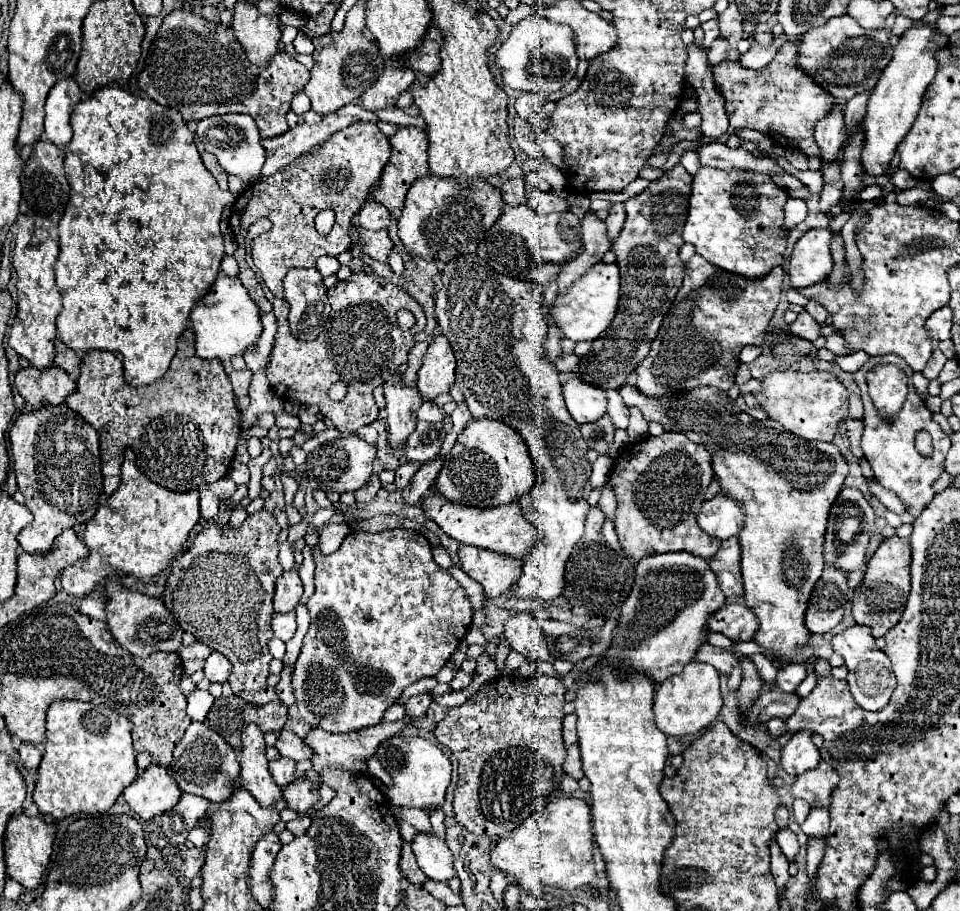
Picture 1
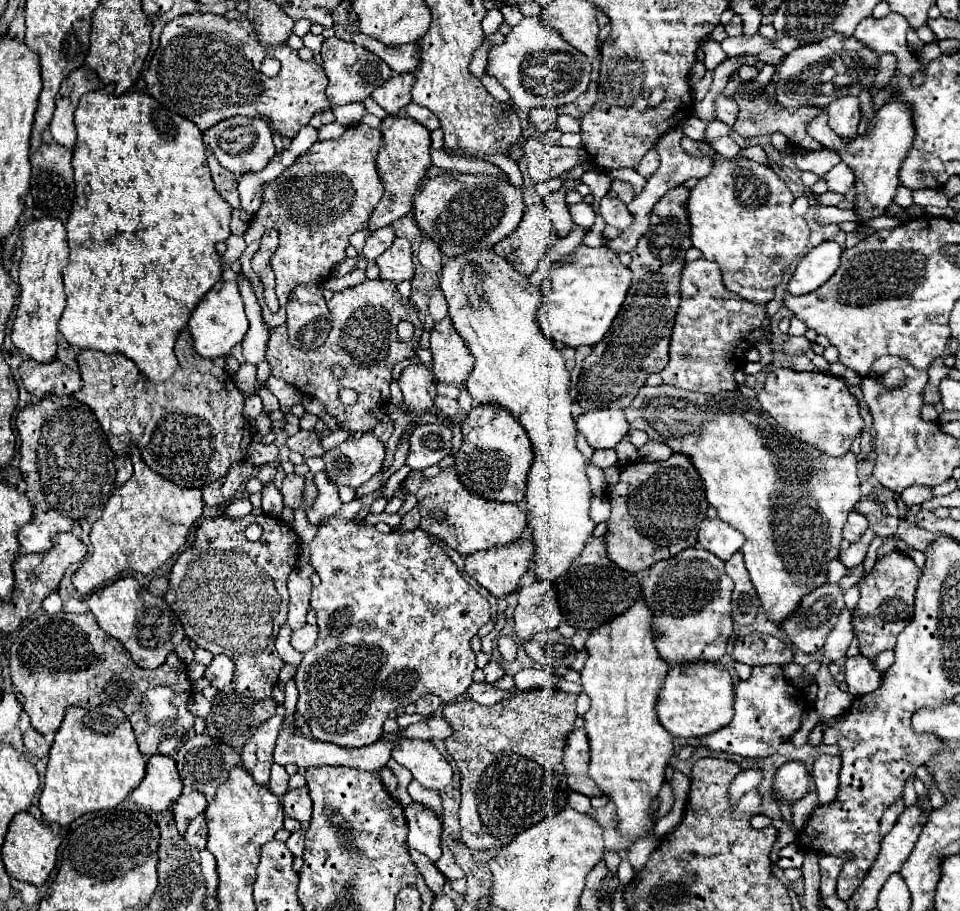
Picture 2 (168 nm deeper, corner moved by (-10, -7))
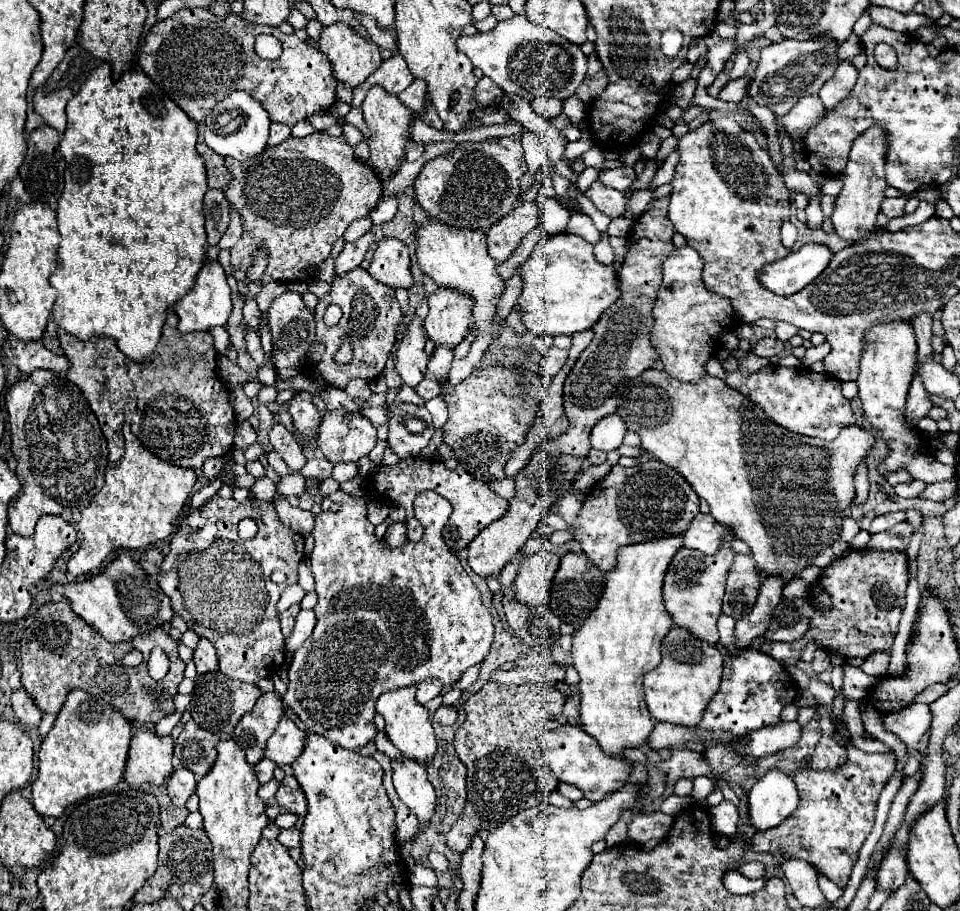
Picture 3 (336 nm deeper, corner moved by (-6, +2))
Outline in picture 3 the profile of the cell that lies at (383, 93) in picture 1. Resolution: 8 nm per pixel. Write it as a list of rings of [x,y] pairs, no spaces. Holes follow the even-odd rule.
[[[392,54],[390,58],[386,58],[382,62],[382,66],[368,76],[368,80],[358,86],[354,90],[354,100],[352,104],[354,106],[360,106],[362,100],[366,98],[366,92],[374,86],[382,86],[388,94],[400,94],[402,90],[406,90],[410,84],[414,82],[414,76],[410,74],[404,58],[400,54]]]

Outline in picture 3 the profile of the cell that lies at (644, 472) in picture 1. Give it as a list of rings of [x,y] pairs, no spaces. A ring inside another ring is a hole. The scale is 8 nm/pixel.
[[[648,460],[634,468],[616,464],[610,474],[594,484],[592,492],[584,500],[584,506],[574,524],[574,538],[580,542],[588,558],[600,568],[616,568],[616,552],[622,546],[636,542],[660,540],[664,536],[684,534],[690,520],[700,512],[700,498],[674,468],[668,468],[660,460]]]

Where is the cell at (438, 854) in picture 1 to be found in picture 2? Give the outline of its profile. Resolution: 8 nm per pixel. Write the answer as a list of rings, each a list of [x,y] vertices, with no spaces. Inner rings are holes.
[[[410,803],[404,809],[406,823],[408,823],[408,847],[424,853],[430,861],[438,861],[442,855],[440,849],[440,833],[442,823],[438,815],[424,803]]]

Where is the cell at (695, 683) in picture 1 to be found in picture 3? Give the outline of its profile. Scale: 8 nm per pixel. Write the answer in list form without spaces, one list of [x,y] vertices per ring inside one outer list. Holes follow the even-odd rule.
[[[672,628],[662,644],[662,662],[644,676],[644,692],[650,714],[658,722],[698,724],[722,680],[722,654],[716,646],[698,640],[682,628]]]

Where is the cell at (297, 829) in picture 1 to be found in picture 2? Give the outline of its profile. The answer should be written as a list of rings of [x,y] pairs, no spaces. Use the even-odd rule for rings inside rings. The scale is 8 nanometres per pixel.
[[[300,829],[300,831],[292,833],[290,839],[286,841],[286,845],[288,845],[288,849],[290,849],[296,857],[302,857],[302,853],[304,853],[304,831]]]

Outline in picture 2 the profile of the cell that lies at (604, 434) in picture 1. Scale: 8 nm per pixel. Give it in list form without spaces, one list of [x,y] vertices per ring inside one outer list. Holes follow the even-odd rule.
[[[608,449],[608,451],[594,451],[590,463],[596,465],[596,467],[602,467],[602,469],[612,467],[612,465],[616,465],[616,451],[612,451],[612,449]]]

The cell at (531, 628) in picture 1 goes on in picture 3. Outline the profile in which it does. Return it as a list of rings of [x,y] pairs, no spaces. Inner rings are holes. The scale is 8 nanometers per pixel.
[[[552,552],[532,554],[522,566],[514,580],[514,596],[520,604],[542,606],[548,596],[548,586],[556,574],[560,556]]]

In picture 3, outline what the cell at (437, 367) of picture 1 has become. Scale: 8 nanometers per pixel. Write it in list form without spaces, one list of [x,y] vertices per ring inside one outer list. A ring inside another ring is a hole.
[[[438,288],[428,298],[430,312],[424,320],[424,328],[434,346],[456,348],[468,334],[472,324],[472,300],[464,300],[464,296],[456,296],[456,292],[448,292]]]

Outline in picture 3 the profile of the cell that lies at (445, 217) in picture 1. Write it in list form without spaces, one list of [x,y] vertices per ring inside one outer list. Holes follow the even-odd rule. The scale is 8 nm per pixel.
[[[520,136],[464,142],[462,148],[428,160],[414,180],[414,194],[428,218],[462,230],[484,230],[502,220],[520,200],[520,178],[528,172]]]

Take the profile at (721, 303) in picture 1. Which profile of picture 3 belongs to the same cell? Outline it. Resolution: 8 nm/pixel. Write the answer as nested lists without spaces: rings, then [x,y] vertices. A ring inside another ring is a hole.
[[[676,248],[662,268],[664,282],[654,308],[656,326],[652,330],[652,344],[664,362],[666,374],[680,382],[700,382],[706,376],[706,362],[718,356],[722,336],[738,326],[740,316],[726,296],[706,288],[702,280],[704,260],[694,248]]]

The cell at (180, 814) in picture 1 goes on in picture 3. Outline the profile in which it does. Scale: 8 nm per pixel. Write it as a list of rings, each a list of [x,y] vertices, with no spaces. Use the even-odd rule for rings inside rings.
[[[176,768],[172,778],[168,778],[166,782],[168,786],[168,796],[170,800],[178,806],[184,808],[186,800],[196,792],[196,778],[192,772],[188,772],[186,768]]]

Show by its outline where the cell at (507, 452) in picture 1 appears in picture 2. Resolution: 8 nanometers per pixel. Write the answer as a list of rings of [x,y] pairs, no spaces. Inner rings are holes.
[[[474,405],[460,423],[462,447],[456,453],[454,469],[464,473],[464,485],[484,499],[520,503],[526,493],[526,477],[534,459],[524,427],[498,405]]]

